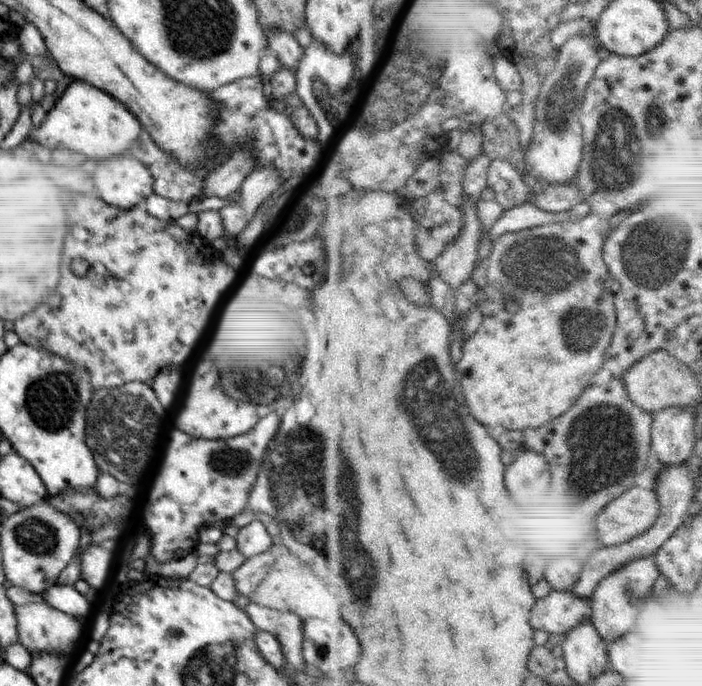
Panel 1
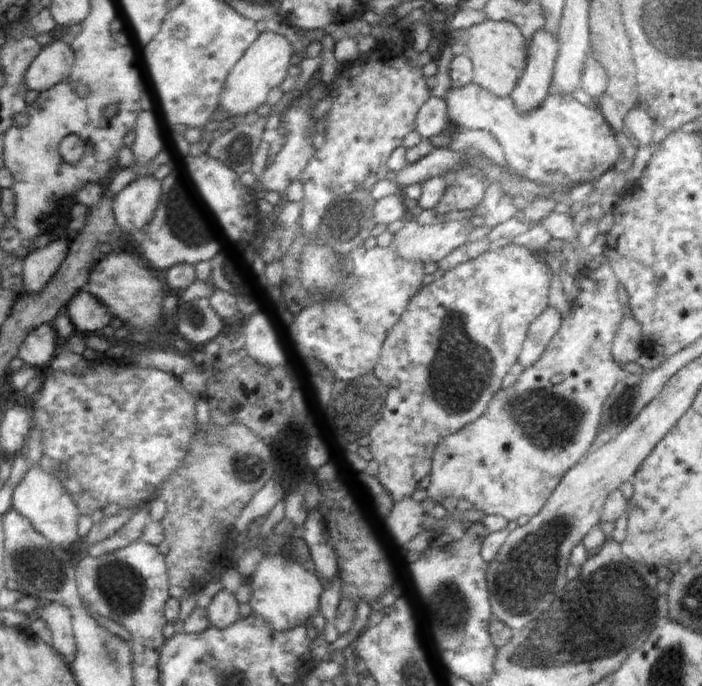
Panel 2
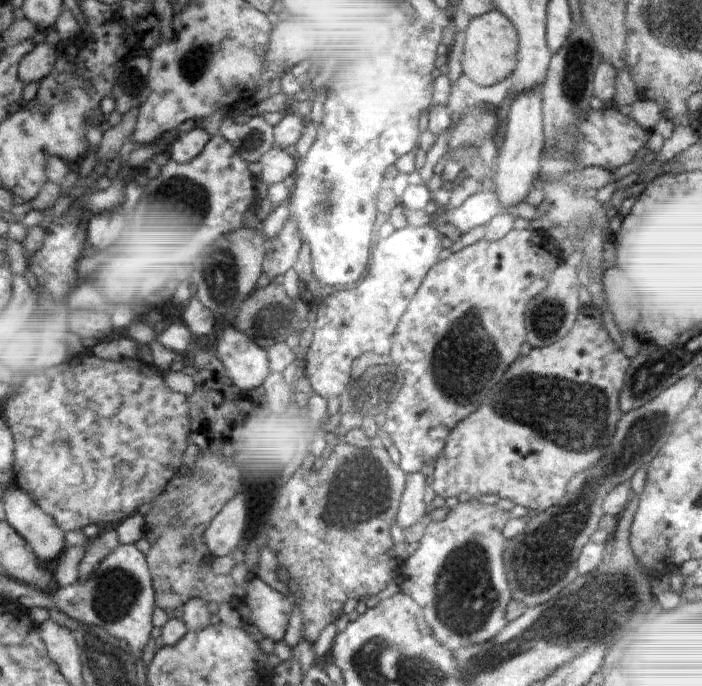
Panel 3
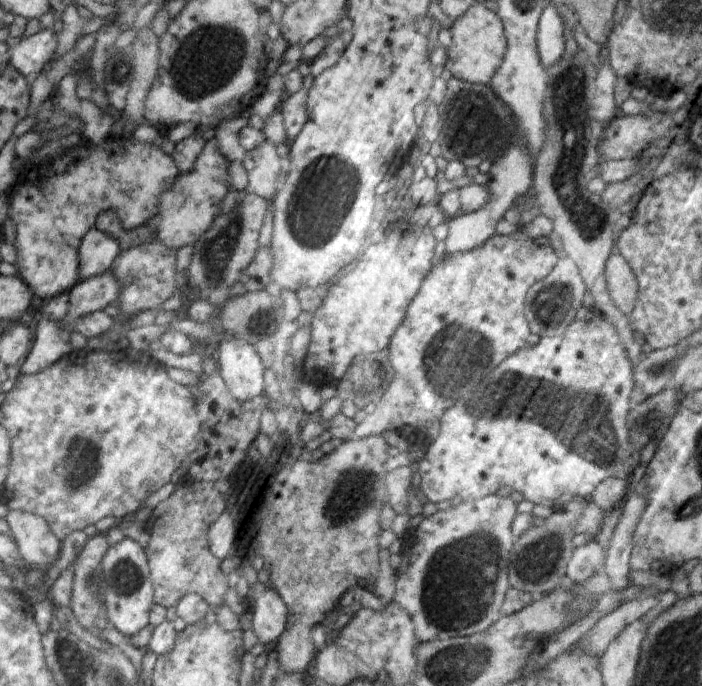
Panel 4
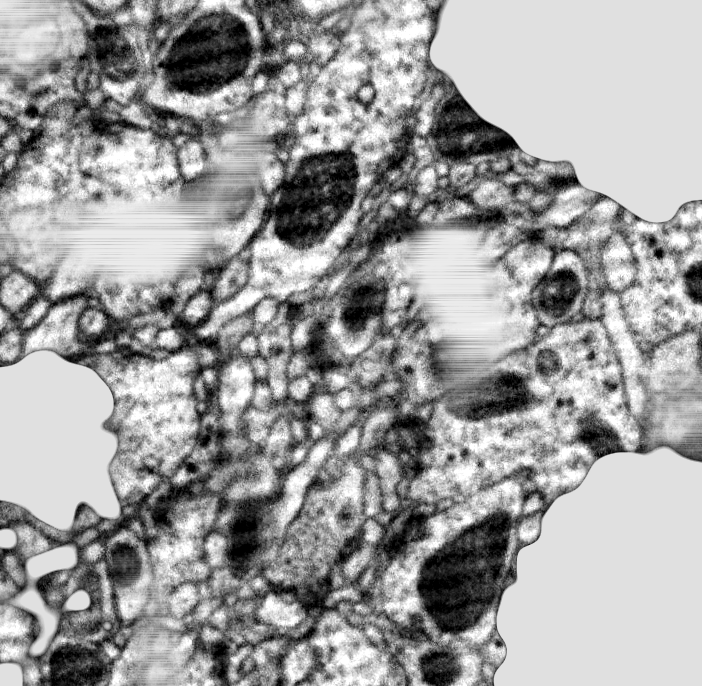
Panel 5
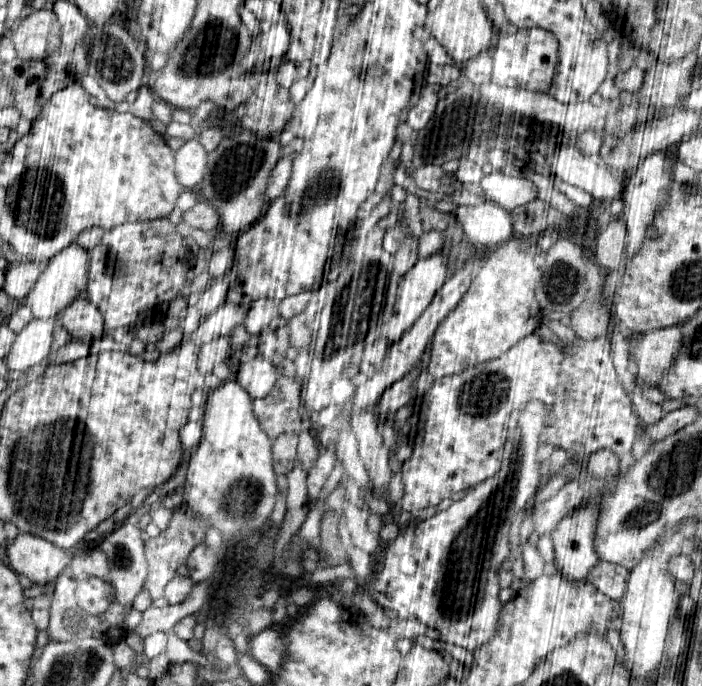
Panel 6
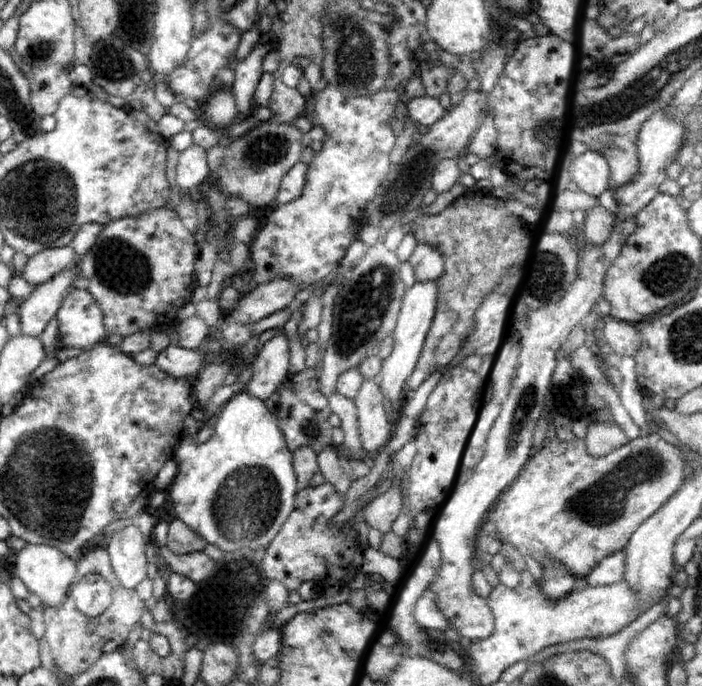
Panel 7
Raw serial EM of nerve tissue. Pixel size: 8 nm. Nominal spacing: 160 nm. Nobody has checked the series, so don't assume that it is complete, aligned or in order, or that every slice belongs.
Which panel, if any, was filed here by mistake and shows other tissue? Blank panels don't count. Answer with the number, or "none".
1

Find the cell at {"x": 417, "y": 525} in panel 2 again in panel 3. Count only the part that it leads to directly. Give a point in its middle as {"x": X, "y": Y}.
{"x": 412, "y": 509}

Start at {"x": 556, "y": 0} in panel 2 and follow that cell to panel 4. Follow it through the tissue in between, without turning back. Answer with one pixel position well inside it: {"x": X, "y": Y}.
{"x": 551, "y": 31}

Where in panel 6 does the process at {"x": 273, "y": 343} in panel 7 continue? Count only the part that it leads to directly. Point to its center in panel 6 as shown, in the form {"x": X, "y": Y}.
{"x": 259, "y": 376}

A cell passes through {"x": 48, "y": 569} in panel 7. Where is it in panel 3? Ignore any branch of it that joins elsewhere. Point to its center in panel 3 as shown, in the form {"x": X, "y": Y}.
{"x": 43, "y": 532}

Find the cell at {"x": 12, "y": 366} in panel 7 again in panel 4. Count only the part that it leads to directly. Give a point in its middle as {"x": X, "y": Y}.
{"x": 92, "y": 295}

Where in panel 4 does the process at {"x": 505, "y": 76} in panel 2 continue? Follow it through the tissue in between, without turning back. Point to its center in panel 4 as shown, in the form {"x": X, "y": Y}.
{"x": 479, "y": 43}

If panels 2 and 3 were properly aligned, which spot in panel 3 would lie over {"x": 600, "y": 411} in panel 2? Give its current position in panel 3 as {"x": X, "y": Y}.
{"x": 610, "y": 406}

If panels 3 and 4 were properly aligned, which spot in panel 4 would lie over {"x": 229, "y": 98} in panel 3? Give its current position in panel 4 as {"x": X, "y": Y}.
{"x": 229, "y": 98}

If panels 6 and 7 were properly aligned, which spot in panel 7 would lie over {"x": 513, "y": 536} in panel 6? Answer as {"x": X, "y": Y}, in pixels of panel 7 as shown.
{"x": 501, "y": 532}

